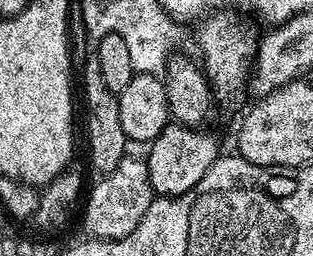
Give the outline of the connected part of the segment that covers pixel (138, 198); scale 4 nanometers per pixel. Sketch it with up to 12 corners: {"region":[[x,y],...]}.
{"region":[[126,157],[88,188],[85,227],[122,239],[153,204],[149,164]]}

